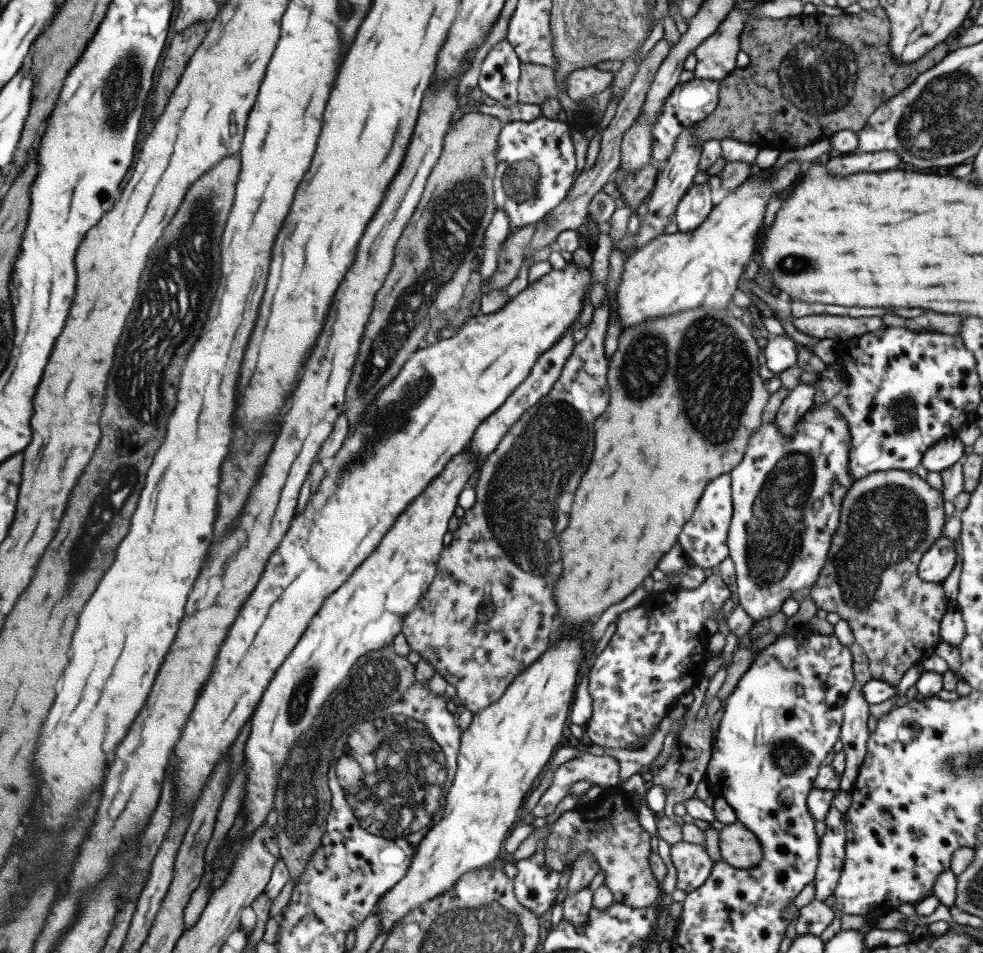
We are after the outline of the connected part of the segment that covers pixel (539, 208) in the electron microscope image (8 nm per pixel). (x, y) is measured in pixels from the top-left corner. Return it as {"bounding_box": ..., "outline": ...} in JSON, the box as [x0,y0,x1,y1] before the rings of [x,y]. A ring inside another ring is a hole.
{"bounding_box":[492,116,577,233],"outline":[[[539,116],[529,122],[502,123],[496,140],[496,170],[492,178],[494,210],[507,214],[508,233],[534,224],[566,197],[577,166],[569,126]]]}

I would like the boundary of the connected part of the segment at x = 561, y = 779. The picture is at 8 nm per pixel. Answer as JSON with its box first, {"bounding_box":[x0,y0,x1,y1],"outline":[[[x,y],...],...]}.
{"bounding_box":[520,752,619,824],"outline":[[[588,752],[559,764],[550,786],[520,822],[532,824],[532,818],[545,818],[551,814],[557,803],[567,794],[571,784],[577,780],[591,781],[592,784],[602,788],[617,785],[618,770],[619,765],[615,758],[608,755],[596,756]]]}

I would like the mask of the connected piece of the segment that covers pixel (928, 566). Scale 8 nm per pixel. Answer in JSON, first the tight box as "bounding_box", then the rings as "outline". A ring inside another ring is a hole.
{"bounding_box":[917,534,958,584],"outline":[[[941,534],[941,537],[926,550],[919,559],[917,576],[925,582],[939,584],[951,572],[957,554],[954,553],[958,542]]]}

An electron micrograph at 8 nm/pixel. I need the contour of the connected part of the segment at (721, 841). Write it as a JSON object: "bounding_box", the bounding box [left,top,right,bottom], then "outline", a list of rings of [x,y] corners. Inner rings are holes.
{"bounding_box":[718,822,761,869],"outline":[[[740,822],[725,825],[718,831],[719,860],[733,869],[749,869],[757,866],[761,847],[754,834]]]}

